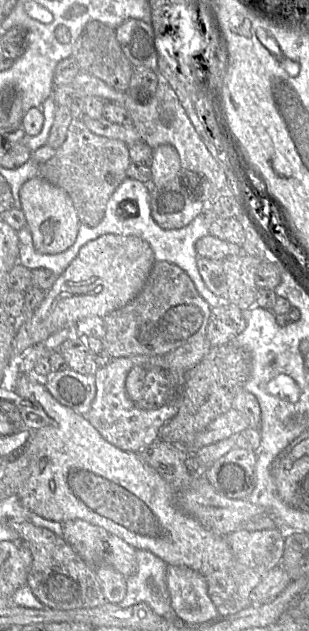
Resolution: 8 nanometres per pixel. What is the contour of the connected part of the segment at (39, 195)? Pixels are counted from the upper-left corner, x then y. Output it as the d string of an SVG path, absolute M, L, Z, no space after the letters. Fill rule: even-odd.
M35 176L20 188L21 210L29 228L35 250L43 254L64 252L76 240L80 221L68 193L41 177Z

